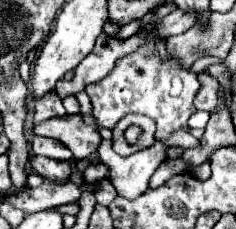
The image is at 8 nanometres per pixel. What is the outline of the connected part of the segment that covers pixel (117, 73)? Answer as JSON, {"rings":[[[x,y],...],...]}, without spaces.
{"rings":[[[157,18],[151,22],[141,22],[139,30],[149,34],[145,44],[139,46],[135,52],[119,58],[113,72],[107,78],[85,88],[93,102],[91,116],[97,120],[99,126],[111,130],[123,116],[143,114],[155,120],[157,138],[167,138],[177,128],[185,128],[189,116],[195,112],[193,98],[201,88],[201,82],[197,80],[199,74],[191,68],[183,68],[177,58],[169,56],[165,48],[167,40],[155,36],[157,22]]]}

